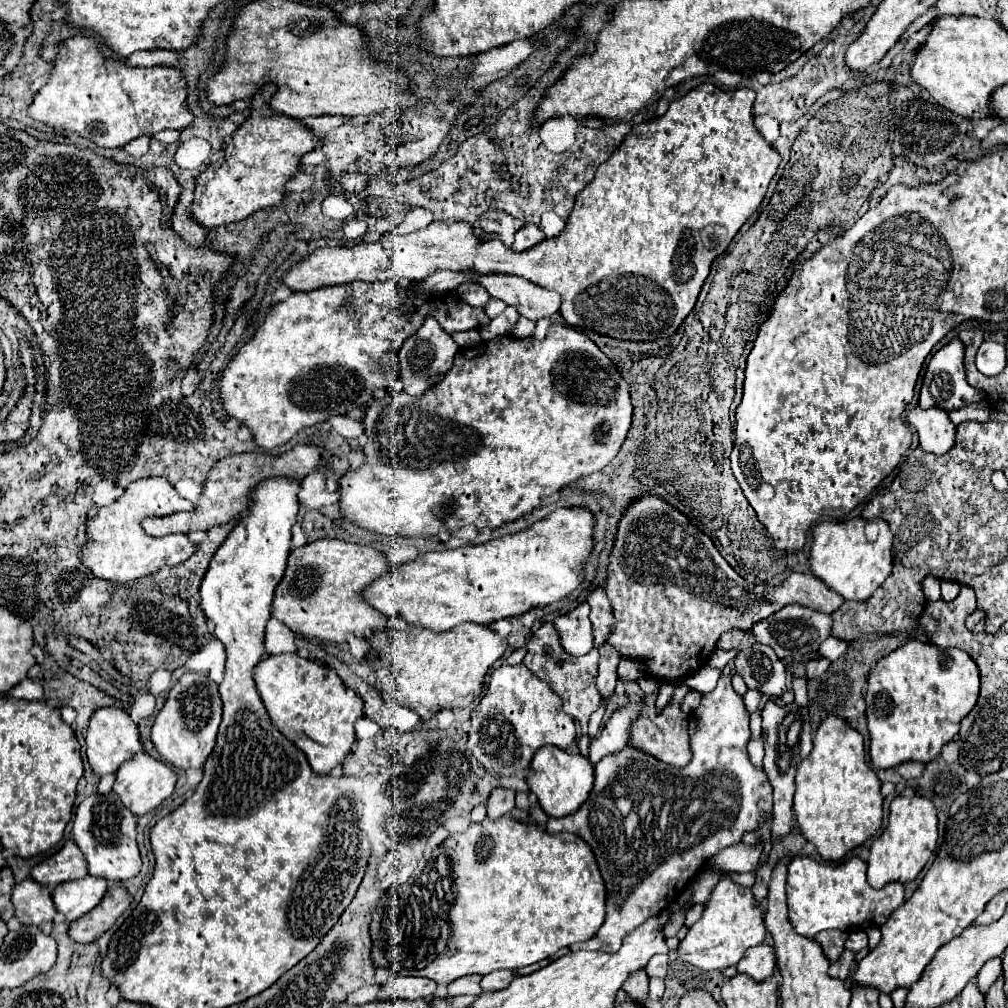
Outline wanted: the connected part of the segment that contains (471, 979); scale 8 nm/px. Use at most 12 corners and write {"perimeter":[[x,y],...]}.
{"perimeter":[[481,976],[453,980],[447,990],[451,996],[479,996]]}

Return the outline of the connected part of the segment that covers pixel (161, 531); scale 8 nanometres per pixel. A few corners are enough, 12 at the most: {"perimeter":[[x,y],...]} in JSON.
{"perimeter":[[295,446],[227,456],[195,510],[141,522],[149,536],[209,530],[247,510],[273,476],[305,478],[331,454]]}

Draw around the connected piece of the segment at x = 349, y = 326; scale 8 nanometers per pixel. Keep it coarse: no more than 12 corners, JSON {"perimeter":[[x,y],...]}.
{"perimeter":[[393,282],[293,292],[223,368],[227,418],[271,450],[367,406],[427,314]]}

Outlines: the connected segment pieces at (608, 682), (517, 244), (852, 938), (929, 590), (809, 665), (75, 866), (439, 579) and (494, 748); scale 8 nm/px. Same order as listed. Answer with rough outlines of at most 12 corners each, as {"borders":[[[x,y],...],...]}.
{"borders":[[[605,642],[599,648],[597,688],[609,698],[617,682],[621,654]],[[525,224],[515,234],[513,250],[527,250],[545,240],[543,230]],[[863,930],[851,932],[845,948],[861,952],[867,948],[867,934]],[[925,578],[923,594],[927,602],[941,600],[939,580]],[[827,658],[809,660],[806,663],[806,677],[819,678],[829,668]],[[73,840],[33,866],[31,878],[47,888],[87,876]],[[557,508],[419,554],[361,600],[445,632],[547,606],[583,580],[593,514]],[[503,664],[471,712],[469,750],[501,776],[567,750],[577,726],[527,666]]]}

